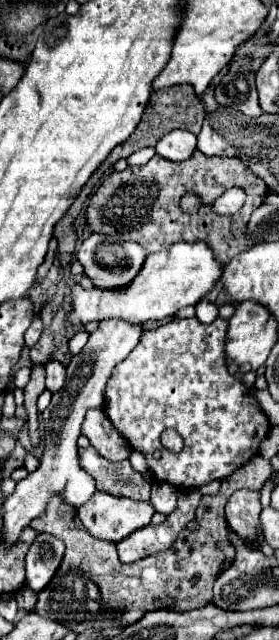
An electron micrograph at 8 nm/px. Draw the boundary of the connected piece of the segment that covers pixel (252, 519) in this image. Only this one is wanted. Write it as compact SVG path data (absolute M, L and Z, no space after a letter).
M239 490L235 492L225 508L225 518L229 526L241 538L255 538L257 540L257 522L261 514L259 492L255 490Z

